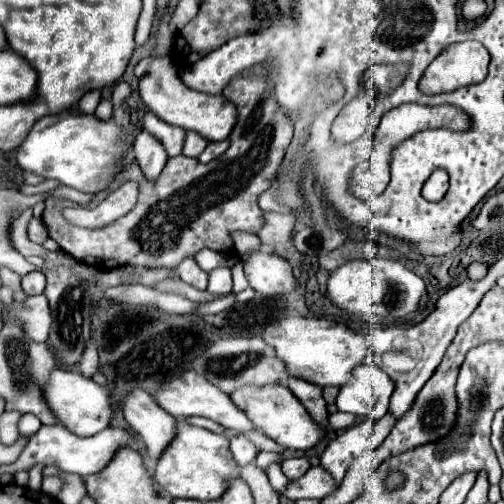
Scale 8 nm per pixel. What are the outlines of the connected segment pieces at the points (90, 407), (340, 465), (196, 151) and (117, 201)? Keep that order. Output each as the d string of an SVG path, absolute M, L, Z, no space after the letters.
M55 368L49 376L49 382L43 388L43 394L45 402L49 404L49 410L59 420L59 424L69 428L69 432L73 432L75 436L93 436L105 430L113 418L113 400L109 390L99 386L91 378L81 376L75 370Z
M383 416L381 420L365 420L363 424L347 428L341 436L329 442L321 454L321 466L333 474L337 484L341 484L351 460L357 460L363 452L377 448L391 432L393 424L395 420L391 416Z
M187 132L187 140L185 140L183 154L185 154L185 156L191 156L191 158L197 158L197 156L205 150L207 144L209 144L209 142L207 142L203 136L199 136L197 132Z
M123 182L117 190L113 190L99 206L95 208L65 208L63 216L75 226L81 228L105 228L117 218L129 214L139 196L139 184L137 182Z

